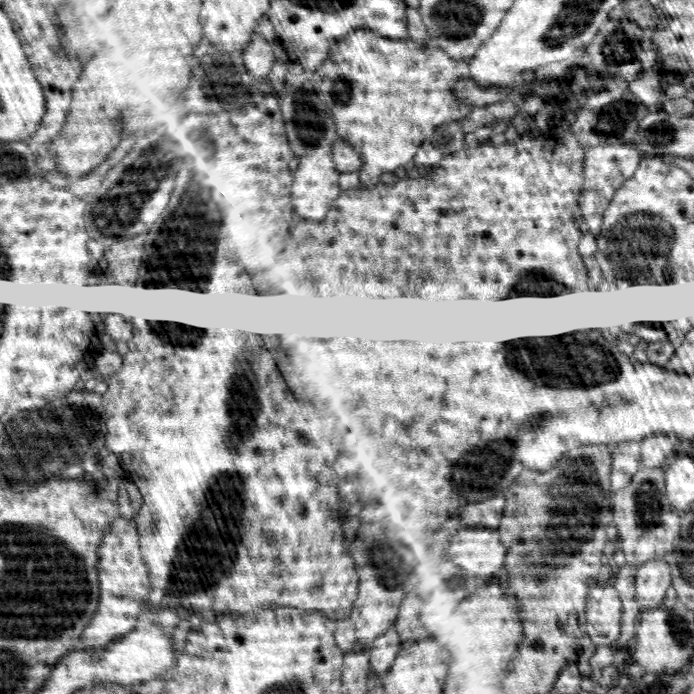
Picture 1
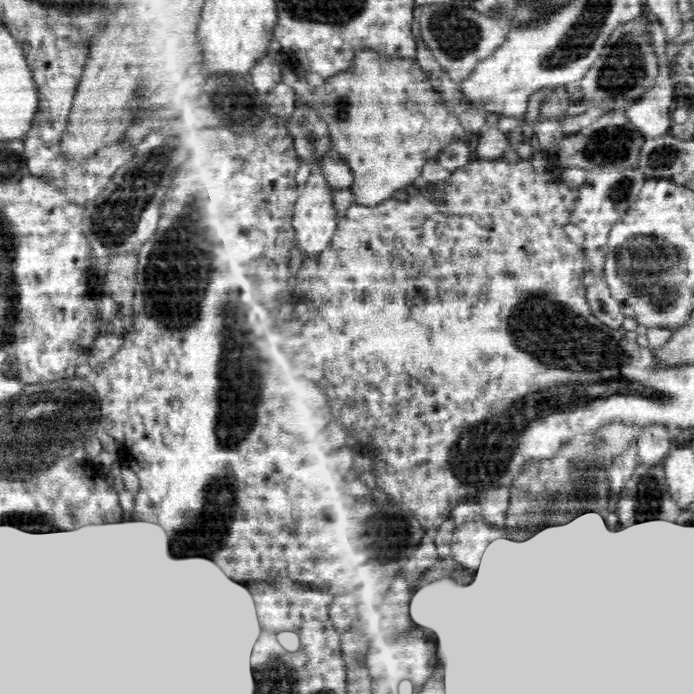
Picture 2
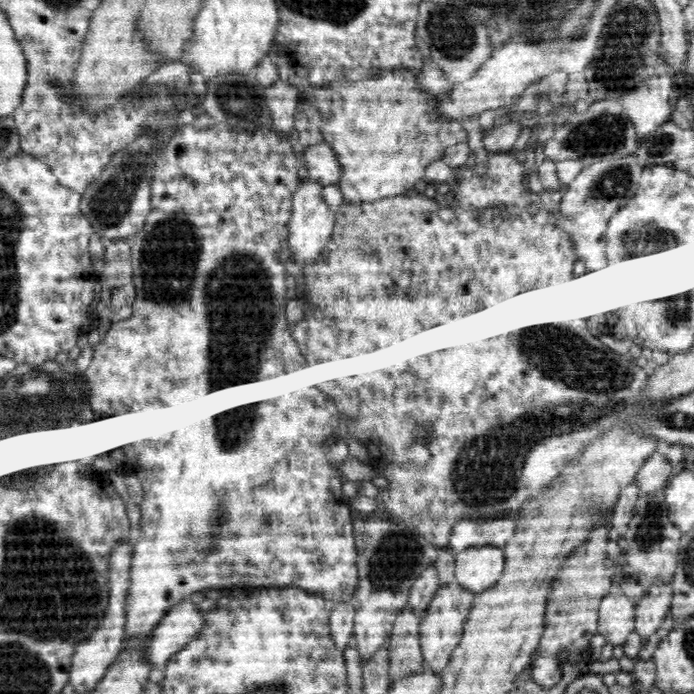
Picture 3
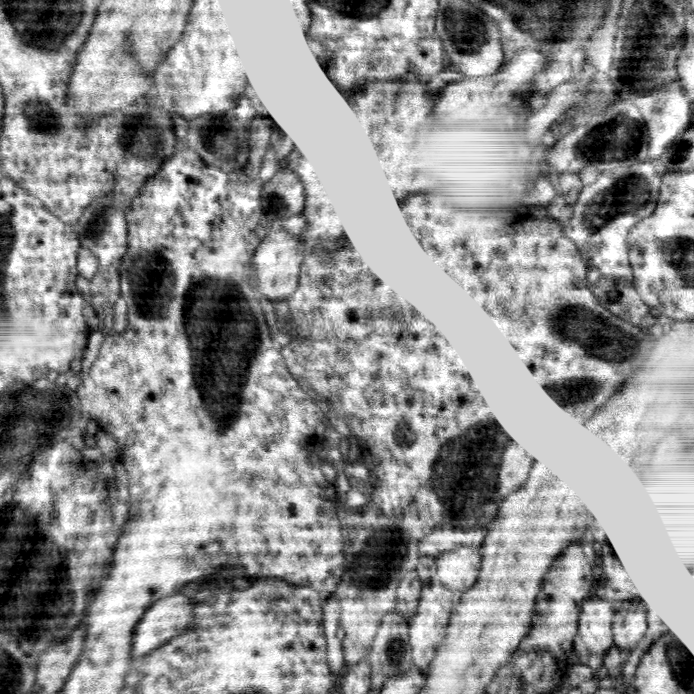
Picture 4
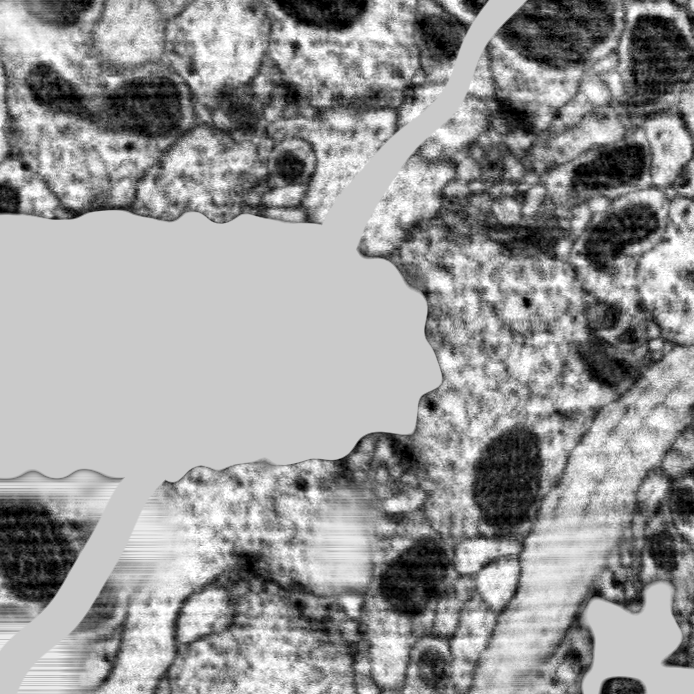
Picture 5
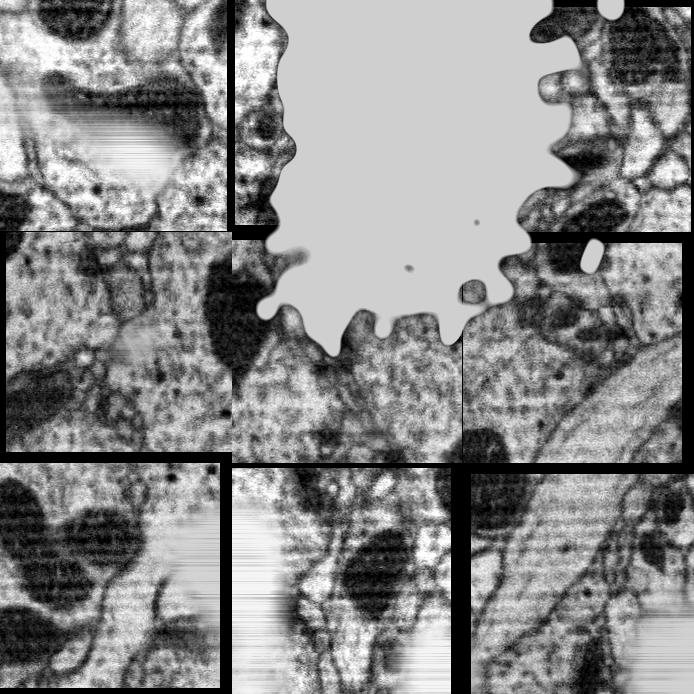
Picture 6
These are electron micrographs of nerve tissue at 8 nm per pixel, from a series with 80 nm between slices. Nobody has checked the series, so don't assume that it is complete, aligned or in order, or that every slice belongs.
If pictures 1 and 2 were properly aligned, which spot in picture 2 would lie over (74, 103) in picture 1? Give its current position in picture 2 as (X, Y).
(71, 105)

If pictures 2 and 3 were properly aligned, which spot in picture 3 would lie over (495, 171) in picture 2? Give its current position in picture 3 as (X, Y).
(494, 167)

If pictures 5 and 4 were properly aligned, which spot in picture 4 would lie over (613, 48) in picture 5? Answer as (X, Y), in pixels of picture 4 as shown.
(610, 23)

